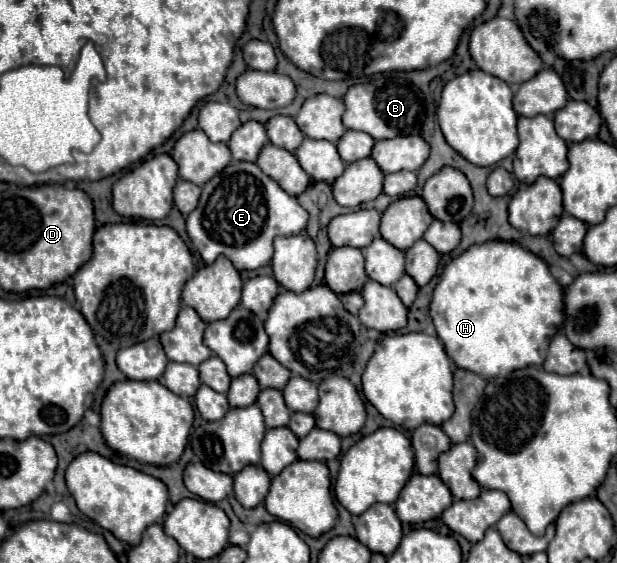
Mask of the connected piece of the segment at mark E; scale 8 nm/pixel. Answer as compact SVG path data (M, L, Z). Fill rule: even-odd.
M230 162L220 174L216 174L210 182L204 184L198 206L186 218L186 230L190 242L202 256L206 264L212 264L218 256L226 256L232 260L236 270L256 270L266 266L272 258L272 240L276 236L294 236L304 230L308 222L308 212L298 204L298 200L286 194L272 178L268 178L254 162Z

